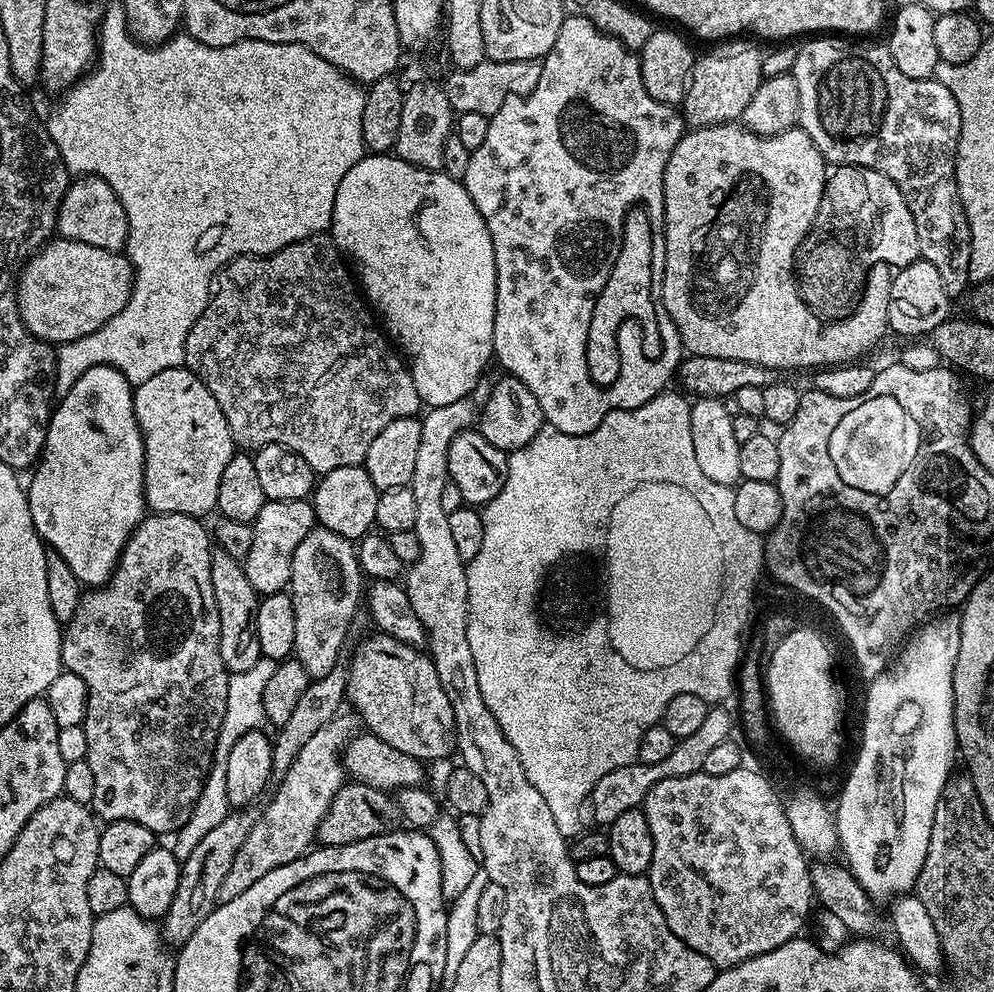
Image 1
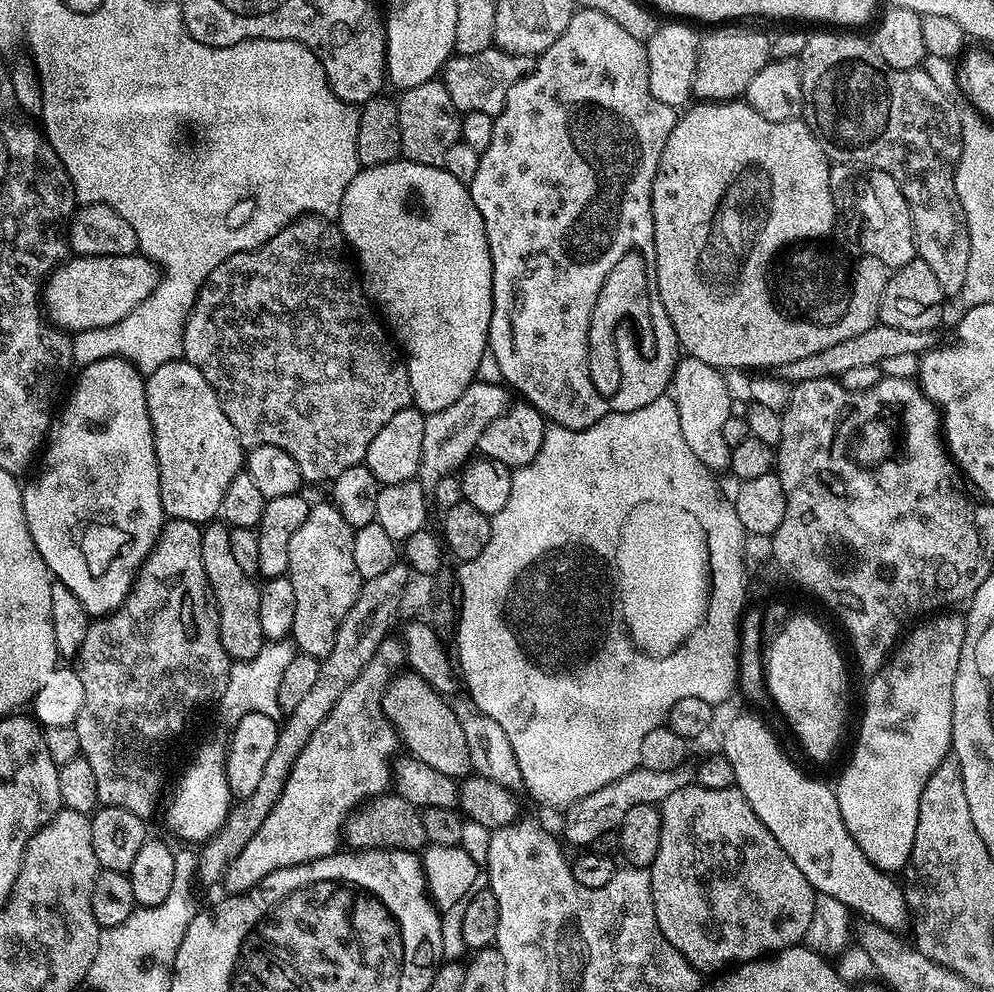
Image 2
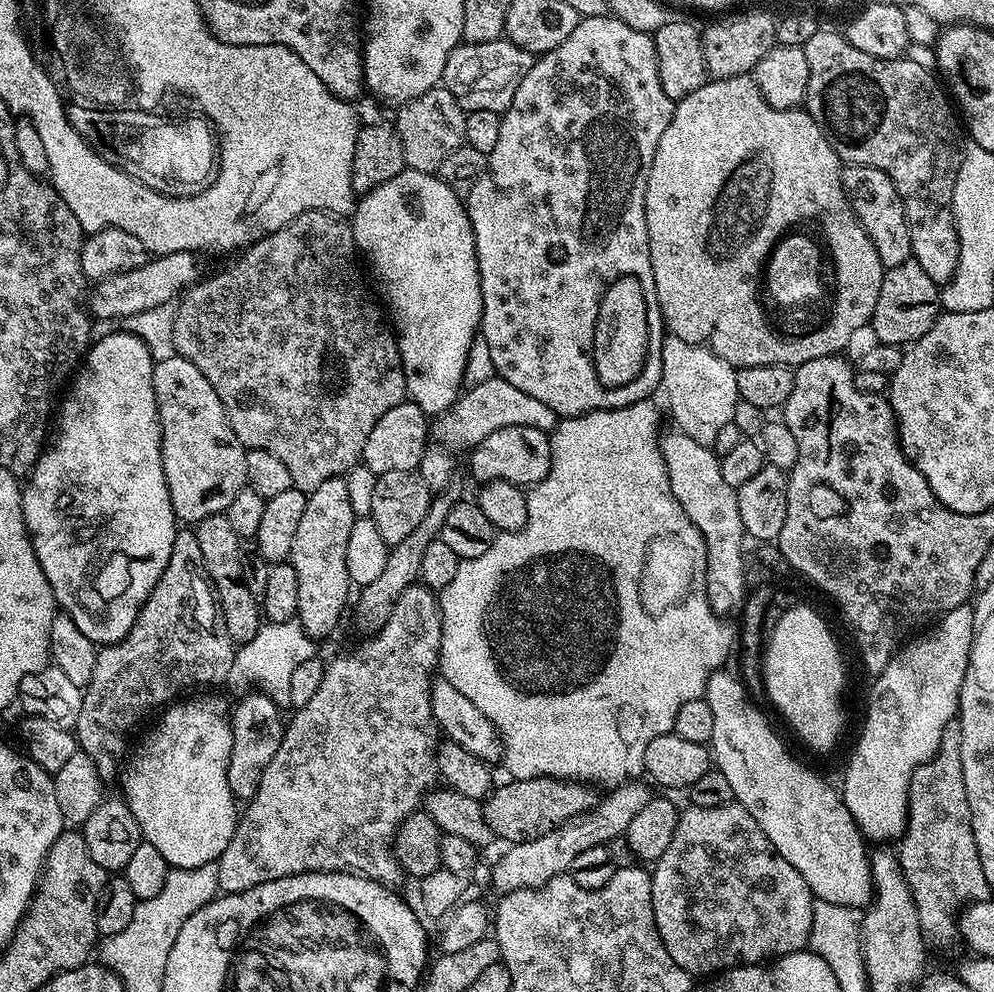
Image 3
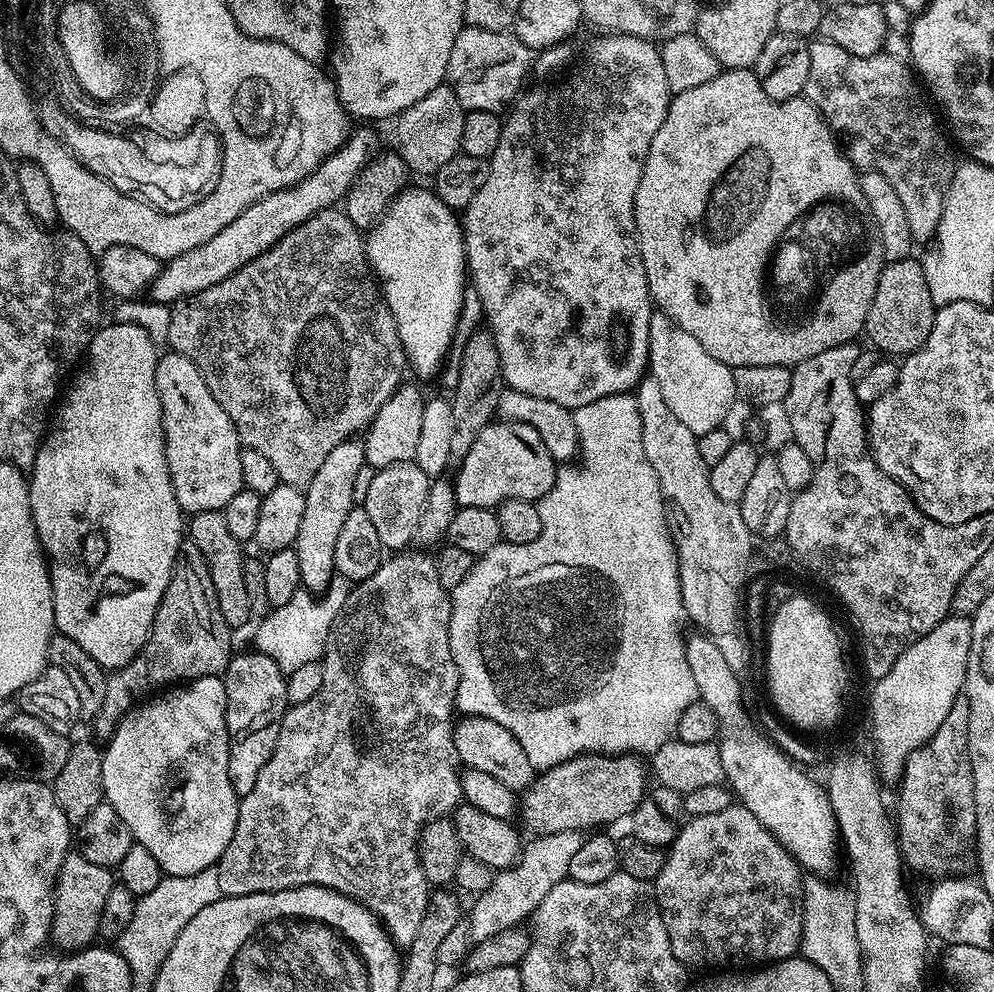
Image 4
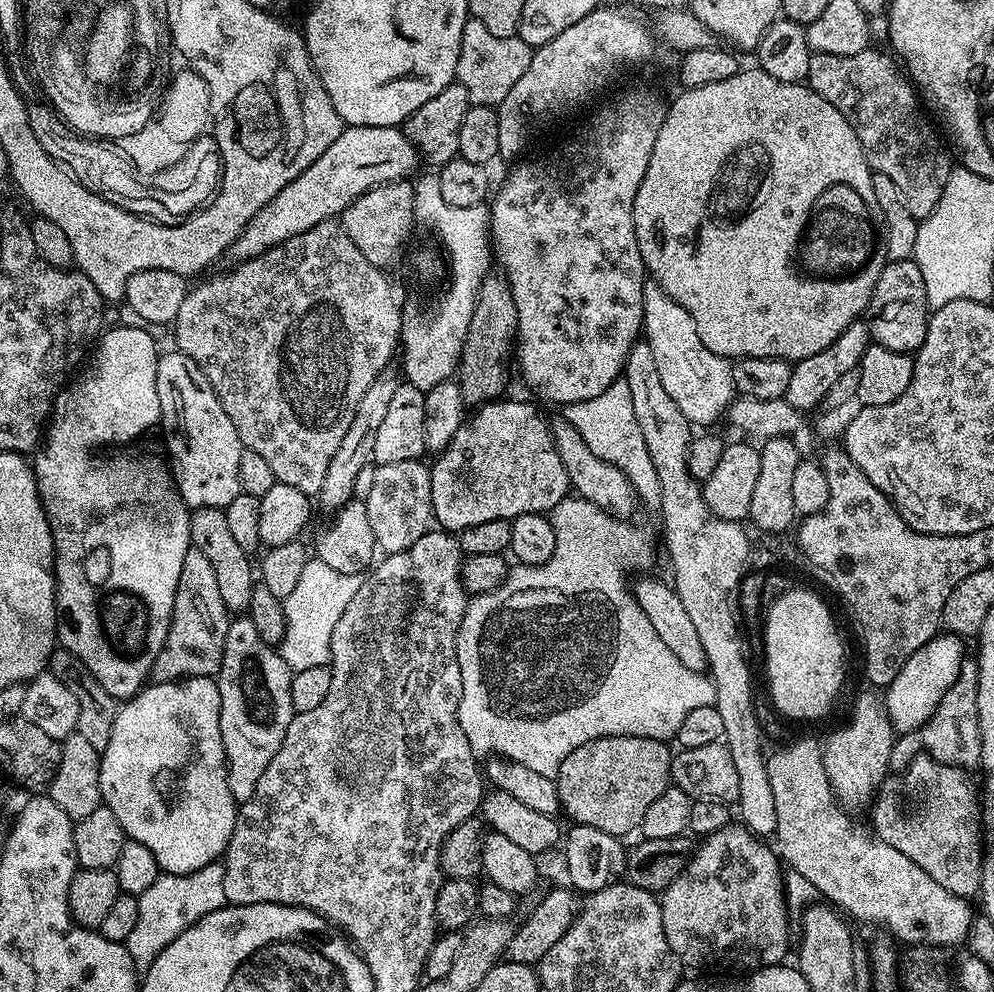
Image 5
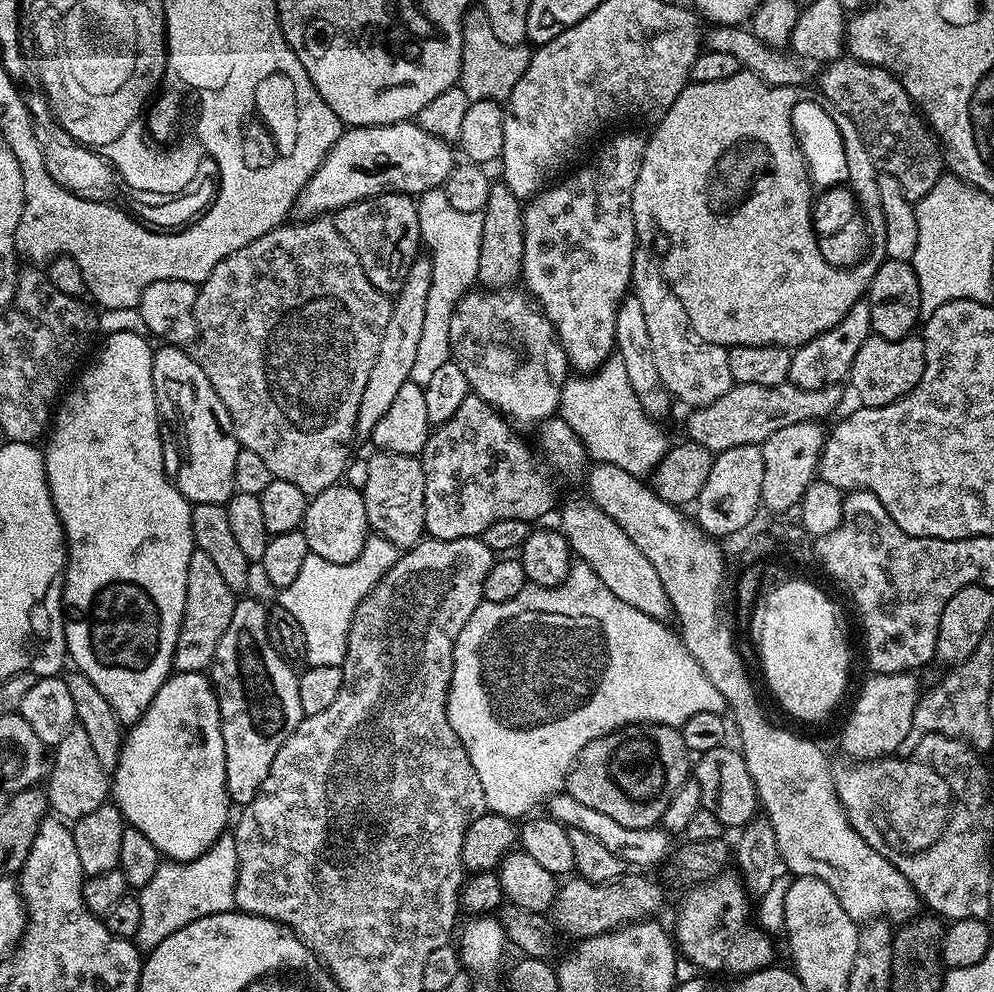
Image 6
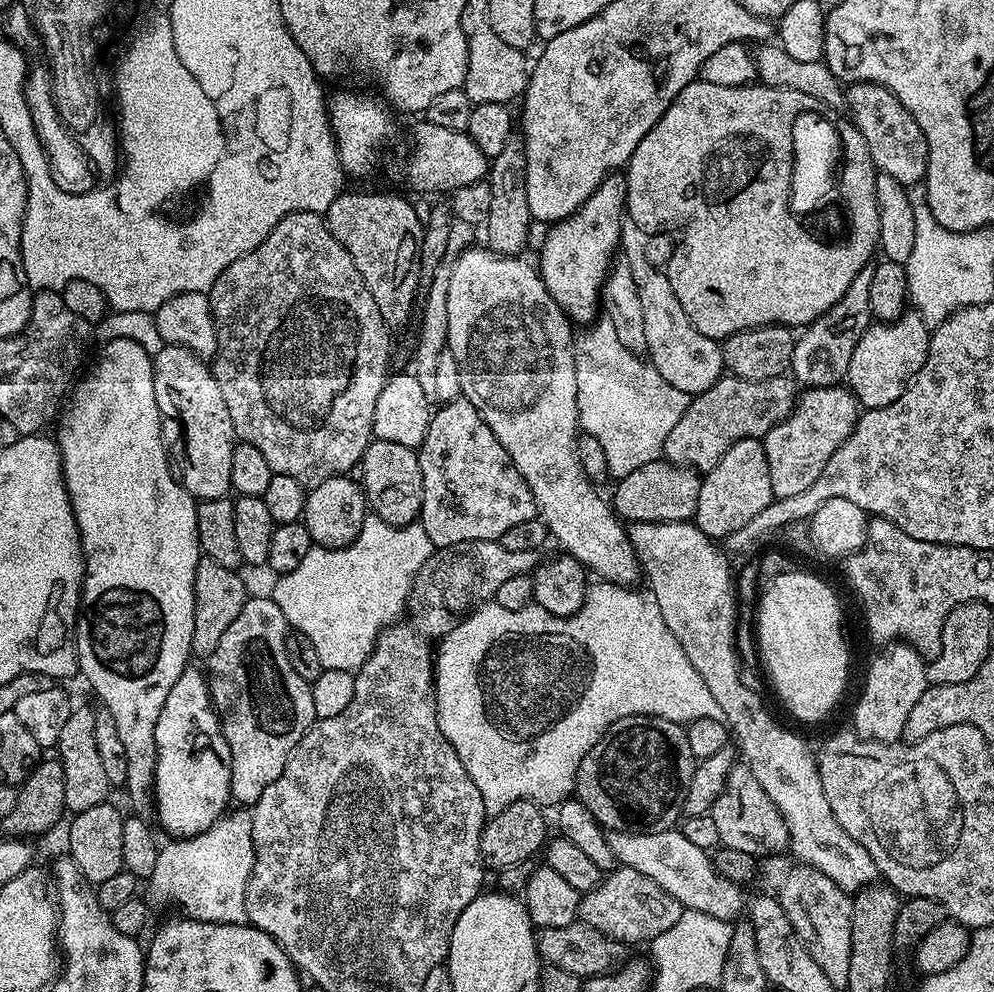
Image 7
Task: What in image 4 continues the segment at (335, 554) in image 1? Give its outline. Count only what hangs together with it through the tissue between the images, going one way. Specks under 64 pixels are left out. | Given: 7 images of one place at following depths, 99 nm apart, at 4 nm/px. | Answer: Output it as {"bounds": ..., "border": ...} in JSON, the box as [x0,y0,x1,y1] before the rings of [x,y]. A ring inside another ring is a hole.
{"bounds":[294,438,364,594],"border":[[[353,438],[342,442],[330,450],[330,455],[322,461],[322,466],[318,466],[318,474],[314,474],[304,492],[306,510],[302,513],[302,523],[294,547],[298,554],[298,567],[302,569],[300,583],[313,594],[324,593],[334,579],[334,550],[338,534],[346,523],[346,514],[350,514],[357,503],[354,498],[354,481],[358,479],[358,470],[362,470],[364,464],[363,439]]]}

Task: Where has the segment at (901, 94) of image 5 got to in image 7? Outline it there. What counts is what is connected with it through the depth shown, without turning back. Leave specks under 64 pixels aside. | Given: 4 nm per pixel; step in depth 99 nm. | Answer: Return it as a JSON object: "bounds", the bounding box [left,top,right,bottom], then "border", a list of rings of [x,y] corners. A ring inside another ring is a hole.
{"bounds":[846,84,928,186],"border":[[[850,84],[846,88],[846,112],[862,138],[866,138],[866,146],[870,146],[870,158],[874,158],[877,169],[890,178],[898,178],[906,186],[916,186],[928,173],[928,147],[926,134],[922,134],[922,126],[914,122],[910,110],[877,84]]]}

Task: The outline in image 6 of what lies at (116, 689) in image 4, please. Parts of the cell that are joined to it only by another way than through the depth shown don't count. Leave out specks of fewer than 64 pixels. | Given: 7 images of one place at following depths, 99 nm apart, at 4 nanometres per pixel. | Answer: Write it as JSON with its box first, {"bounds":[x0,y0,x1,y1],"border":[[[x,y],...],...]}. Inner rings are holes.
{"bounds":[172,551,237,673],"border":[[[193,551],[190,570],[186,574],[184,617],[178,634],[178,646],[172,659],[172,666],[176,672],[207,673],[211,669],[218,642],[222,642],[222,634],[226,634],[230,618],[234,618],[237,599],[237,593],[232,592],[230,586],[226,586],[221,572],[214,567],[214,561],[205,552]]]}

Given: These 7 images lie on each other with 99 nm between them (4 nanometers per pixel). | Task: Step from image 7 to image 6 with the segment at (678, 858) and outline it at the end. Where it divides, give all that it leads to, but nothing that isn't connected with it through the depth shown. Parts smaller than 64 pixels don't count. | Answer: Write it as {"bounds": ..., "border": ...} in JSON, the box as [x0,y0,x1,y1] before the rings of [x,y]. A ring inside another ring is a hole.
{"bounds":[546,790,673,870],"border":[[[561,790],[552,796],[547,797],[546,809],[547,815],[558,823],[563,824],[565,828],[577,828],[582,830],[582,834],[590,834],[590,838],[595,838],[597,842],[602,842],[610,854],[614,854],[626,866],[637,864],[637,869],[648,870],[651,864],[660,864],[673,851],[673,837],[665,832],[663,827],[654,828],[631,828],[622,826],[619,822],[614,822],[614,818],[608,817],[607,814],[601,814],[598,810],[593,810],[591,806],[585,806],[578,802],[568,791]]]}

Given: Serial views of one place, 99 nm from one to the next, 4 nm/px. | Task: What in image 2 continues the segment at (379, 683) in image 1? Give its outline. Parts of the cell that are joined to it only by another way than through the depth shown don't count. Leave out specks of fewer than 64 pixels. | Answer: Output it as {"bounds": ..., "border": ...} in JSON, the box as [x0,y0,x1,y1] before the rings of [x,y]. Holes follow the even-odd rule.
{"bounds":[380,675,473,782],"border":[[[397,675],[380,699],[386,718],[395,726],[403,747],[416,759],[426,762],[426,766],[434,766],[434,770],[452,780],[459,782],[465,776],[473,775],[470,746],[466,746],[466,734],[462,734],[462,726],[453,707],[422,677],[407,675]]]}

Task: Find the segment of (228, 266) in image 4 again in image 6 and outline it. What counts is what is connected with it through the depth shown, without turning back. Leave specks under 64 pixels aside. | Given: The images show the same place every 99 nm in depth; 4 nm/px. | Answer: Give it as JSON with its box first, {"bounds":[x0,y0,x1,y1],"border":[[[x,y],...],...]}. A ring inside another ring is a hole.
{"bounds":[291,120,457,222],"border":[[[412,120],[373,124],[370,128],[352,126],[341,131],[338,142],[334,142],[310,182],[306,182],[294,202],[291,215],[300,222],[315,220],[359,200],[387,192],[416,198],[421,193],[445,185],[457,164],[457,153],[449,141],[426,134],[426,130]]]}

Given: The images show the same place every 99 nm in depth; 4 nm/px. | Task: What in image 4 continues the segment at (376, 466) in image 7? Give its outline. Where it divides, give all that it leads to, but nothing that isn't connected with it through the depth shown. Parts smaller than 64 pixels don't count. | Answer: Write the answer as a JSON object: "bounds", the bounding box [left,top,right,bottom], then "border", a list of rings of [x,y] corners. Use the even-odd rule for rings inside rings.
{"bounds":[362,462,430,550],"border":[[[415,462],[376,469],[362,507],[385,549],[404,550],[415,541],[418,521],[422,519],[422,510],[426,506],[429,483],[430,477]]]}

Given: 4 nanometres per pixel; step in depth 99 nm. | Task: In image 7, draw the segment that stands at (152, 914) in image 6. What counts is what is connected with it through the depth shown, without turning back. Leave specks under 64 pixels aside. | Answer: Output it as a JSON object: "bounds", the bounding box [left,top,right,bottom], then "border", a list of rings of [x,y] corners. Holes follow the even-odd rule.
{"bounds":[146,811,254,924],"border":[[[229,811],[215,820],[202,834],[176,838],[161,847],[154,874],[146,881],[146,896],[153,905],[177,904],[187,919],[211,924],[247,921],[244,899],[254,866],[252,817],[247,811],[236,811],[240,812]]]}

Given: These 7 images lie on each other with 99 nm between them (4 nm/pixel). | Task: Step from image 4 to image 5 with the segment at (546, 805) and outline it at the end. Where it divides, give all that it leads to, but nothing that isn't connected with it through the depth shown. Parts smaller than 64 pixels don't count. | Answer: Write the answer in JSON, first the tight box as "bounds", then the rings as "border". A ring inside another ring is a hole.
{"bounds":[555,736,674,838],"border":[[[603,736],[578,746],[578,750],[570,750],[562,762],[559,776],[555,777],[563,815],[568,815],[572,824],[594,826],[611,836],[624,838],[627,832],[635,833],[642,818],[646,818],[646,810],[650,810],[650,805],[670,786],[674,752],[668,747],[665,741],[654,738]]]}

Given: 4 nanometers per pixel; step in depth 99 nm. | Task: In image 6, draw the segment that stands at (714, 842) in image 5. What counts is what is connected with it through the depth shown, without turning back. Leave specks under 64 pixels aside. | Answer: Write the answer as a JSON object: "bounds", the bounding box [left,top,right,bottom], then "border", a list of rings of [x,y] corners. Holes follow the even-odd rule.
{"bounds":[675,874,773,974],"border":[[[721,874],[689,887],[692,889],[685,894],[676,916],[675,947],[693,969],[705,968],[708,974],[761,972],[773,963],[772,936],[754,923],[754,908],[748,905],[750,897],[744,881],[739,875],[728,875]]]}

